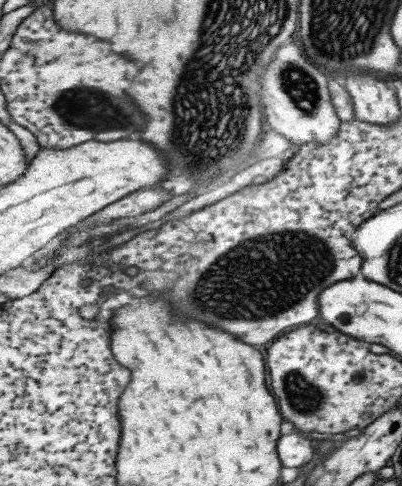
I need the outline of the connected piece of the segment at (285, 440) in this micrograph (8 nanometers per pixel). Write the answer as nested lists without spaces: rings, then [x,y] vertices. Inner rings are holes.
[[[293,431],[280,438],[280,458],[286,468],[301,468],[316,456],[317,442],[303,433]]]

